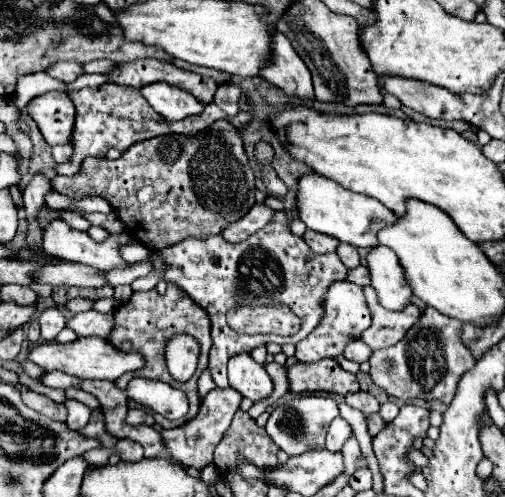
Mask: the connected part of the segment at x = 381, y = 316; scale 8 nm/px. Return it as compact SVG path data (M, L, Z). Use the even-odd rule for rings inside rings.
M365 286L363 294L365 294L367 306L371 310L371 326L363 332L361 340L371 350L379 350L379 348L397 344L407 334L407 330L417 322L417 318L421 314L415 304L407 304L407 308L403 308L399 312L385 310L377 302L377 296L371 286Z

